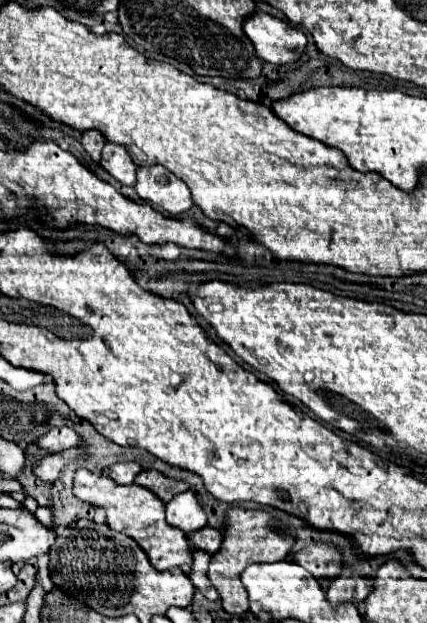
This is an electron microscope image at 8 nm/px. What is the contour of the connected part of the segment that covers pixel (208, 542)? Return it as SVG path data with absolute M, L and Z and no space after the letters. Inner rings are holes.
M203 527L203 529L187 535L187 539L189 539L189 543L191 543L191 551L205 551L205 553L213 555L213 553L219 549L221 541L223 541L221 535L223 535L221 529Z

